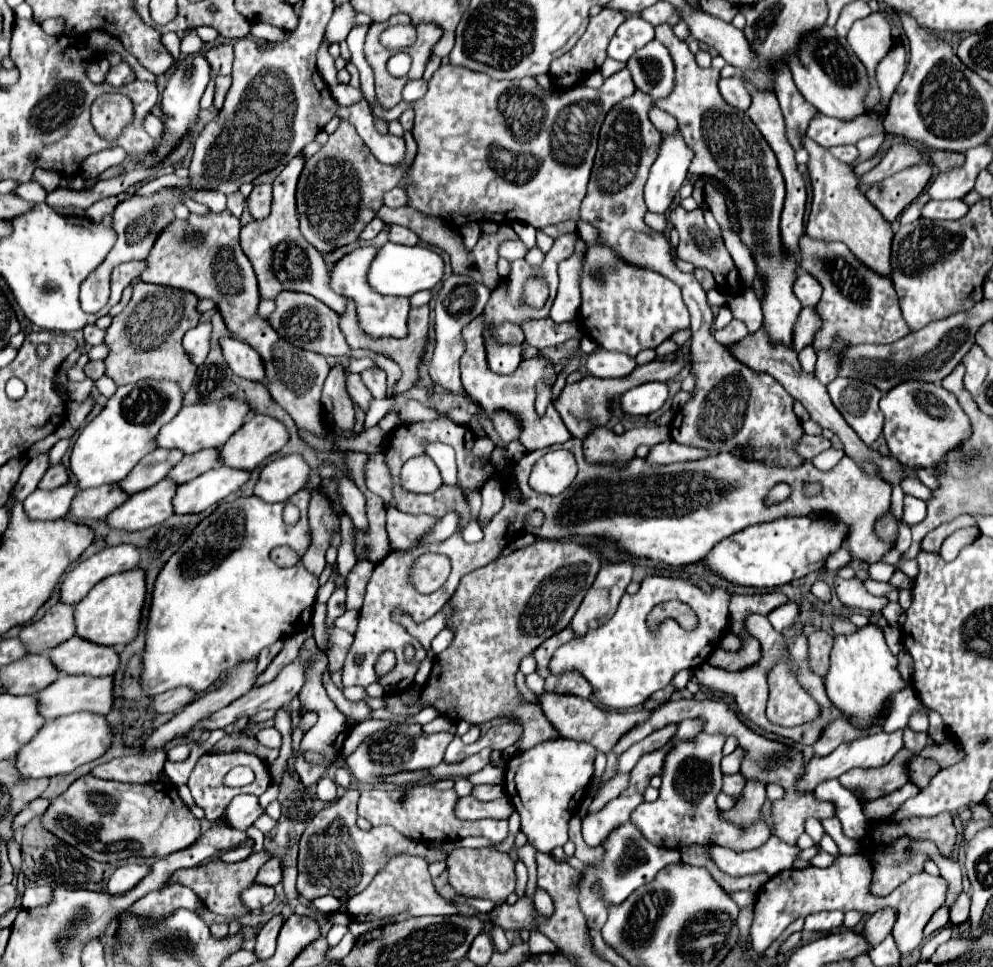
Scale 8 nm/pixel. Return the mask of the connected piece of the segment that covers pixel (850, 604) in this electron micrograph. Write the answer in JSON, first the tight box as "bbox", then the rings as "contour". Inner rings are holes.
{"bbox":[834,577,888,613],"contour":[[[836,577],[834,581],[834,587],[836,587],[836,593],[840,597],[840,601],[844,603],[846,609],[850,611],[858,611],[858,609],[870,609],[872,613],[882,613],[882,609],[888,605],[888,599],[886,597],[876,597],[872,593],[866,591],[866,587],[862,585],[862,581],[858,579],[840,579]]]}

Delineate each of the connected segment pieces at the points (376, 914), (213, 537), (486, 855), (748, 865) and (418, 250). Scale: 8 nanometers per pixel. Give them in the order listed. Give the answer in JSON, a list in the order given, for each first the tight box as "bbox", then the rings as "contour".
[{"bbox":[348,855,458,921],"contour":[[[394,855],[376,873],[374,881],[360,893],[348,899],[348,915],[354,921],[374,921],[408,911],[410,915],[454,915],[458,909],[446,903],[432,885],[428,873],[428,861],[418,855]]]},{"bbox":[142,489,320,695],"contour":[[[302,489],[292,495],[290,503],[300,509],[300,521],[296,523],[296,527],[284,525],[284,503],[264,503],[256,495],[222,503],[214,513],[200,521],[196,531],[192,531],[192,535],[184,543],[184,551],[176,551],[176,555],[168,559],[156,579],[156,587],[152,593],[142,667],[144,693],[158,695],[180,685],[188,685],[194,691],[202,693],[212,683],[216,683],[222,673],[234,669],[238,663],[256,661],[262,649],[292,635],[292,631],[310,625],[316,593],[320,587],[318,577],[310,573],[302,565],[302,561],[298,561],[294,567],[278,567],[270,559],[270,551],[274,547],[286,545],[294,549],[298,557],[302,557],[312,543],[308,525],[310,489]]]},{"bbox":[446,849,514,905],"contour":[[[456,849],[446,857],[450,885],[464,897],[492,899],[496,905],[502,905],[504,899],[514,891],[514,861],[510,855],[502,855],[490,849]]]},{"bbox":[710,835,800,877],"contour":[[[772,835],[772,839],[768,839],[768,843],[756,851],[744,851],[744,853],[738,853],[738,851],[728,851],[726,847],[710,847],[710,859],[716,863],[716,867],[720,871],[724,871],[726,875],[730,877],[742,877],[742,875],[756,875],[756,873],[766,873],[766,875],[778,875],[780,871],[786,871],[792,867],[794,859],[796,859],[796,853],[800,849],[798,847],[790,847],[786,845],[784,841],[776,839]]]},{"bbox":[368,243,444,297],"contour":[[[386,243],[368,271],[368,281],[372,283],[372,289],[384,295],[404,295],[404,297],[412,297],[422,289],[432,289],[442,281],[442,277],[444,277],[444,259],[434,249],[422,245],[404,247]]]}]

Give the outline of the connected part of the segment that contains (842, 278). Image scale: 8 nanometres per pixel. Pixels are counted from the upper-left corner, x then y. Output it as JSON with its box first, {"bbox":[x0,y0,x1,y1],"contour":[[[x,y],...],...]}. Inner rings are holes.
{"bbox":[800,235,910,349],"contour":[[[808,235],[800,239],[800,265],[802,271],[814,275],[824,293],[816,311],[822,317],[822,329],[816,333],[814,349],[826,347],[834,337],[842,337],[852,345],[858,343],[894,343],[910,333],[902,313],[898,295],[890,279],[872,275],[844,243],[826,243],[816,241]]]}

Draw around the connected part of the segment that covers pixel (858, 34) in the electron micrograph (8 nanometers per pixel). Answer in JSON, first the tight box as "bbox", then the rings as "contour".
{"bbox":[848,13,892,111],"contour":[[[870,13],[868,17],[858,19],[852,25],[852,29],[848,33],[848,43],[868,71],[870,91],[864,99],[864,105],[866,105],[866,111],[872,111],[878,107],[878,103],[882,99],[880,87],[876,81],[876,67],[892,49],[890,25],[880,13]]]}

